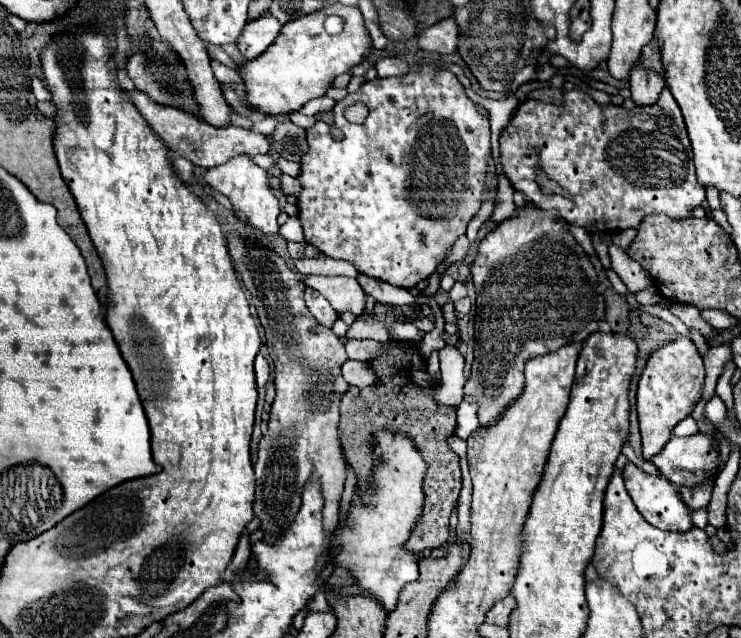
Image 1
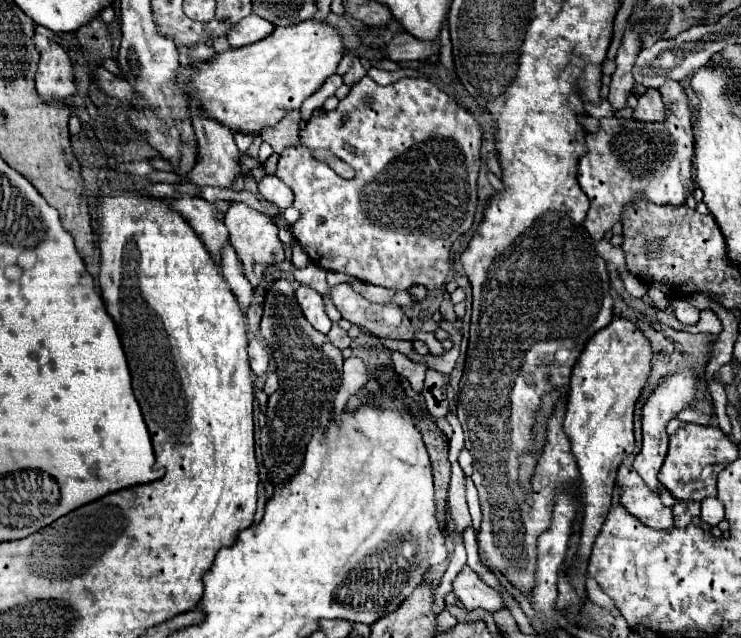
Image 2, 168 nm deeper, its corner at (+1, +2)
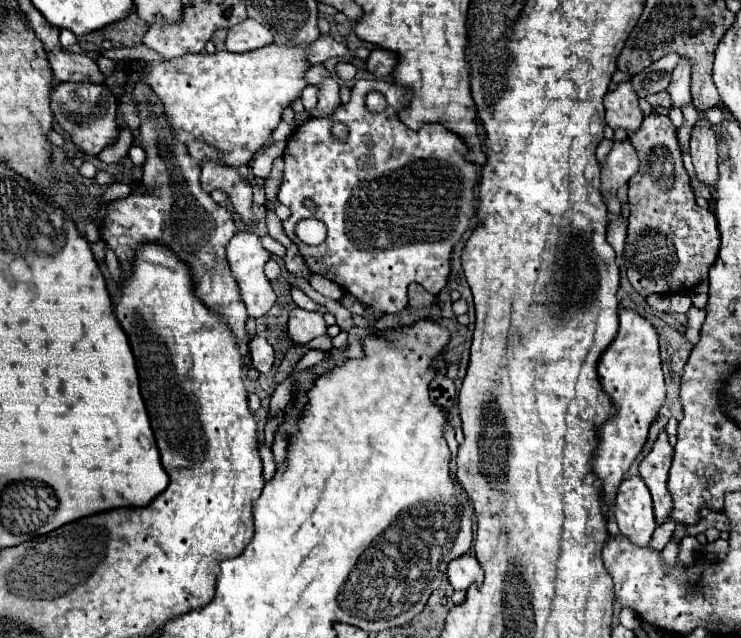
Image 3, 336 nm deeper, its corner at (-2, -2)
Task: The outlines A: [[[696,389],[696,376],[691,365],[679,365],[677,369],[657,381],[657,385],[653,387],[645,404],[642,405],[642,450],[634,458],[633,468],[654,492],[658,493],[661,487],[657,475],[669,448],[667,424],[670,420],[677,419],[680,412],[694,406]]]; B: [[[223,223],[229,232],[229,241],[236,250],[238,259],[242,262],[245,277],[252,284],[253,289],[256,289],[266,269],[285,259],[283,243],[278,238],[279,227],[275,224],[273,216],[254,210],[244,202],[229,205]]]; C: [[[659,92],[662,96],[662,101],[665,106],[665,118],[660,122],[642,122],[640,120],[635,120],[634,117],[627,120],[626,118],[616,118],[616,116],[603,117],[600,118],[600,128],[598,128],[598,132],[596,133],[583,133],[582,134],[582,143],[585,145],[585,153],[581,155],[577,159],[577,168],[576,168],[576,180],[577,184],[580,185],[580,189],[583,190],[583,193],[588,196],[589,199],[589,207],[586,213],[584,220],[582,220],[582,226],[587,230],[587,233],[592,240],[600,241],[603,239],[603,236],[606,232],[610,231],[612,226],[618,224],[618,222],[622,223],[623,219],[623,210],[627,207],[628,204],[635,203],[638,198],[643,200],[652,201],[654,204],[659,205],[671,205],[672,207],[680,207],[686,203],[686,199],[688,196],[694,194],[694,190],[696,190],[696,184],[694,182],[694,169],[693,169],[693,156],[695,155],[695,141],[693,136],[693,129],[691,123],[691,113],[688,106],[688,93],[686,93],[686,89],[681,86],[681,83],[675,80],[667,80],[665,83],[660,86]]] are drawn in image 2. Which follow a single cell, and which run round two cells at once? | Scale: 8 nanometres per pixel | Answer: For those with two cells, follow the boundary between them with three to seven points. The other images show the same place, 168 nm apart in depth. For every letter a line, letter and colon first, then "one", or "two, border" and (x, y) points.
A: one
B: one
C: one

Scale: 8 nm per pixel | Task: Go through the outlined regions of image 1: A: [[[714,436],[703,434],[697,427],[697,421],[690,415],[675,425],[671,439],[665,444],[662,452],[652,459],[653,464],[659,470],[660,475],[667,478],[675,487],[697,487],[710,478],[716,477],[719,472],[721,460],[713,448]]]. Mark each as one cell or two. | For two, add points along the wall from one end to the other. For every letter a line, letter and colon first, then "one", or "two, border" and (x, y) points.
A: two, border (699, 432), (686, 436), (672, 435)

